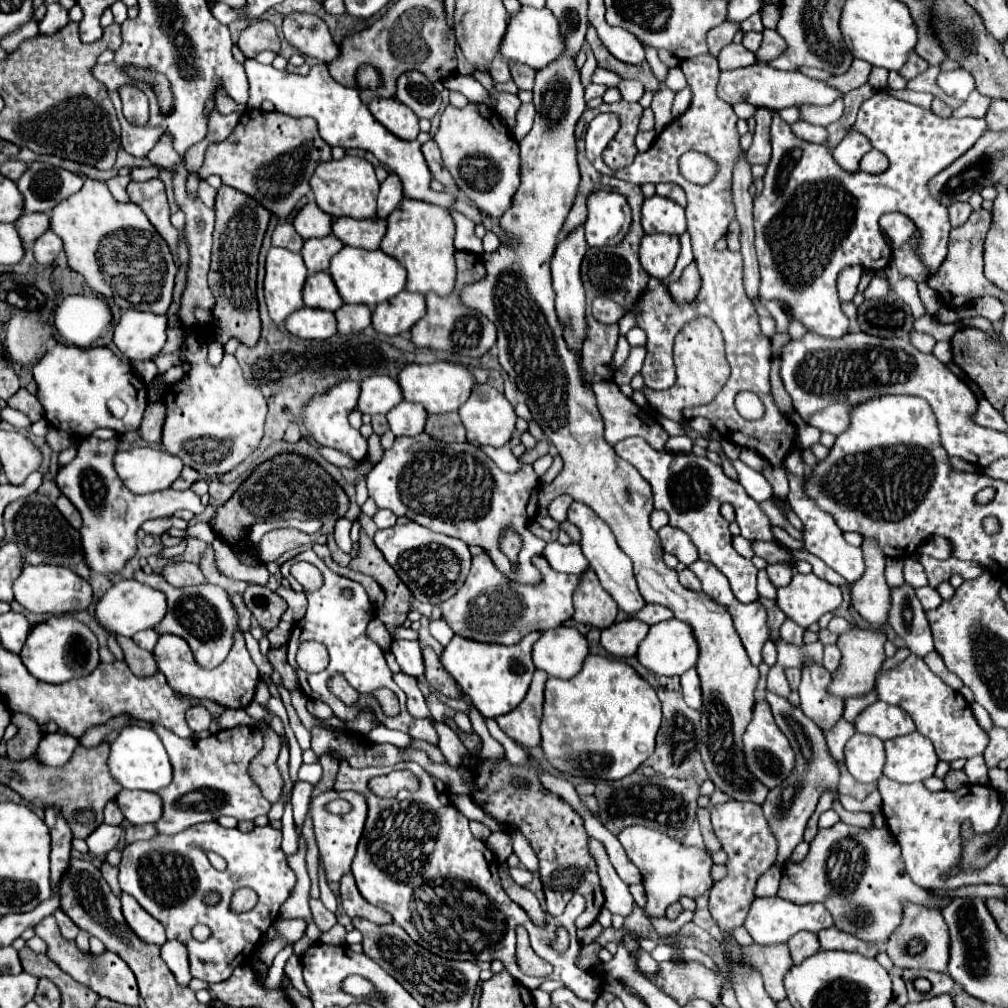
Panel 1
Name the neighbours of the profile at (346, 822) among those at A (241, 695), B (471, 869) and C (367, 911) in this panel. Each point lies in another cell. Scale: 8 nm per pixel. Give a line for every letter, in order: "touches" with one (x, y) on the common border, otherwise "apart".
A: apart
B: touches (359, 794)
C: touches (343, 876)

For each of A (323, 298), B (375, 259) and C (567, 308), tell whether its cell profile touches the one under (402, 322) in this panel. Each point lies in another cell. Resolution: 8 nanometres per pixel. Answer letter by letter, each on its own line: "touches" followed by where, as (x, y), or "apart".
A: apart
B: touches (389, 298)
C: apart

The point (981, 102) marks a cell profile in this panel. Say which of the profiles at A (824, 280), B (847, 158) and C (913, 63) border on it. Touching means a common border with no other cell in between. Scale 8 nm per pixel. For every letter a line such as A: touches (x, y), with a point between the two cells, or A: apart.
A: touches (967, 117)
B: apart
C: apart

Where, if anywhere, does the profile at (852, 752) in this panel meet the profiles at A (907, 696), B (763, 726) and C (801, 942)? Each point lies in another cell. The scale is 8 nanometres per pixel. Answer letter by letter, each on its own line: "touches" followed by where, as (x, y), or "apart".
A: apart
B: apart
C: apart

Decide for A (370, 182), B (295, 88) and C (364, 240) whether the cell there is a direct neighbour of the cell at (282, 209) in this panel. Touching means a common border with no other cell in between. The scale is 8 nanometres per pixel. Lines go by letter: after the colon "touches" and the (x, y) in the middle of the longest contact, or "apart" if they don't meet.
A: touches (312, 174)
B: touches (311, 118)
C: apart

